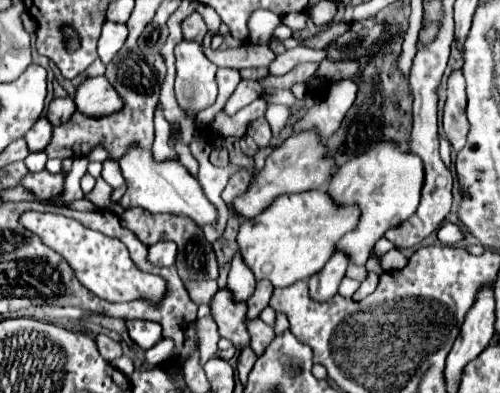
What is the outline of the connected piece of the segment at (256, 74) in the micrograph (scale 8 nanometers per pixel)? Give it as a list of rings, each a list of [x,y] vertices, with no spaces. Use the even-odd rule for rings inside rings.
[[[266,67],[264,68],[246,68],[240,70],[242,79],[259,81],[263,78],[270,76],[270,73]]]

